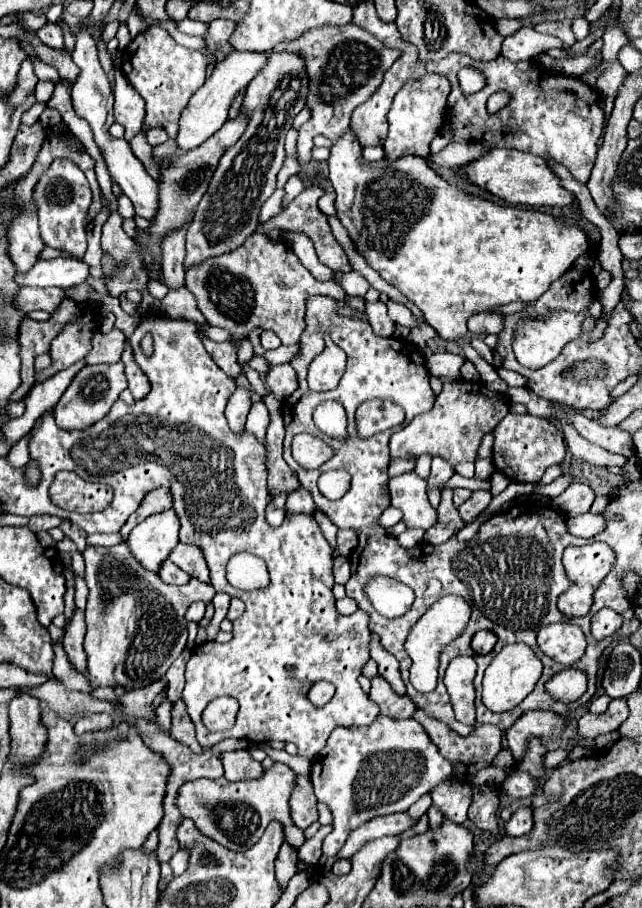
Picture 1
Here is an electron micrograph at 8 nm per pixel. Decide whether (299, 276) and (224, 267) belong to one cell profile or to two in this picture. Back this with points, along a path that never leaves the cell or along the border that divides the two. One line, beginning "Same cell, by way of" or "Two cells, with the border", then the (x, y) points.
Same cell, by way of (241, 270)

